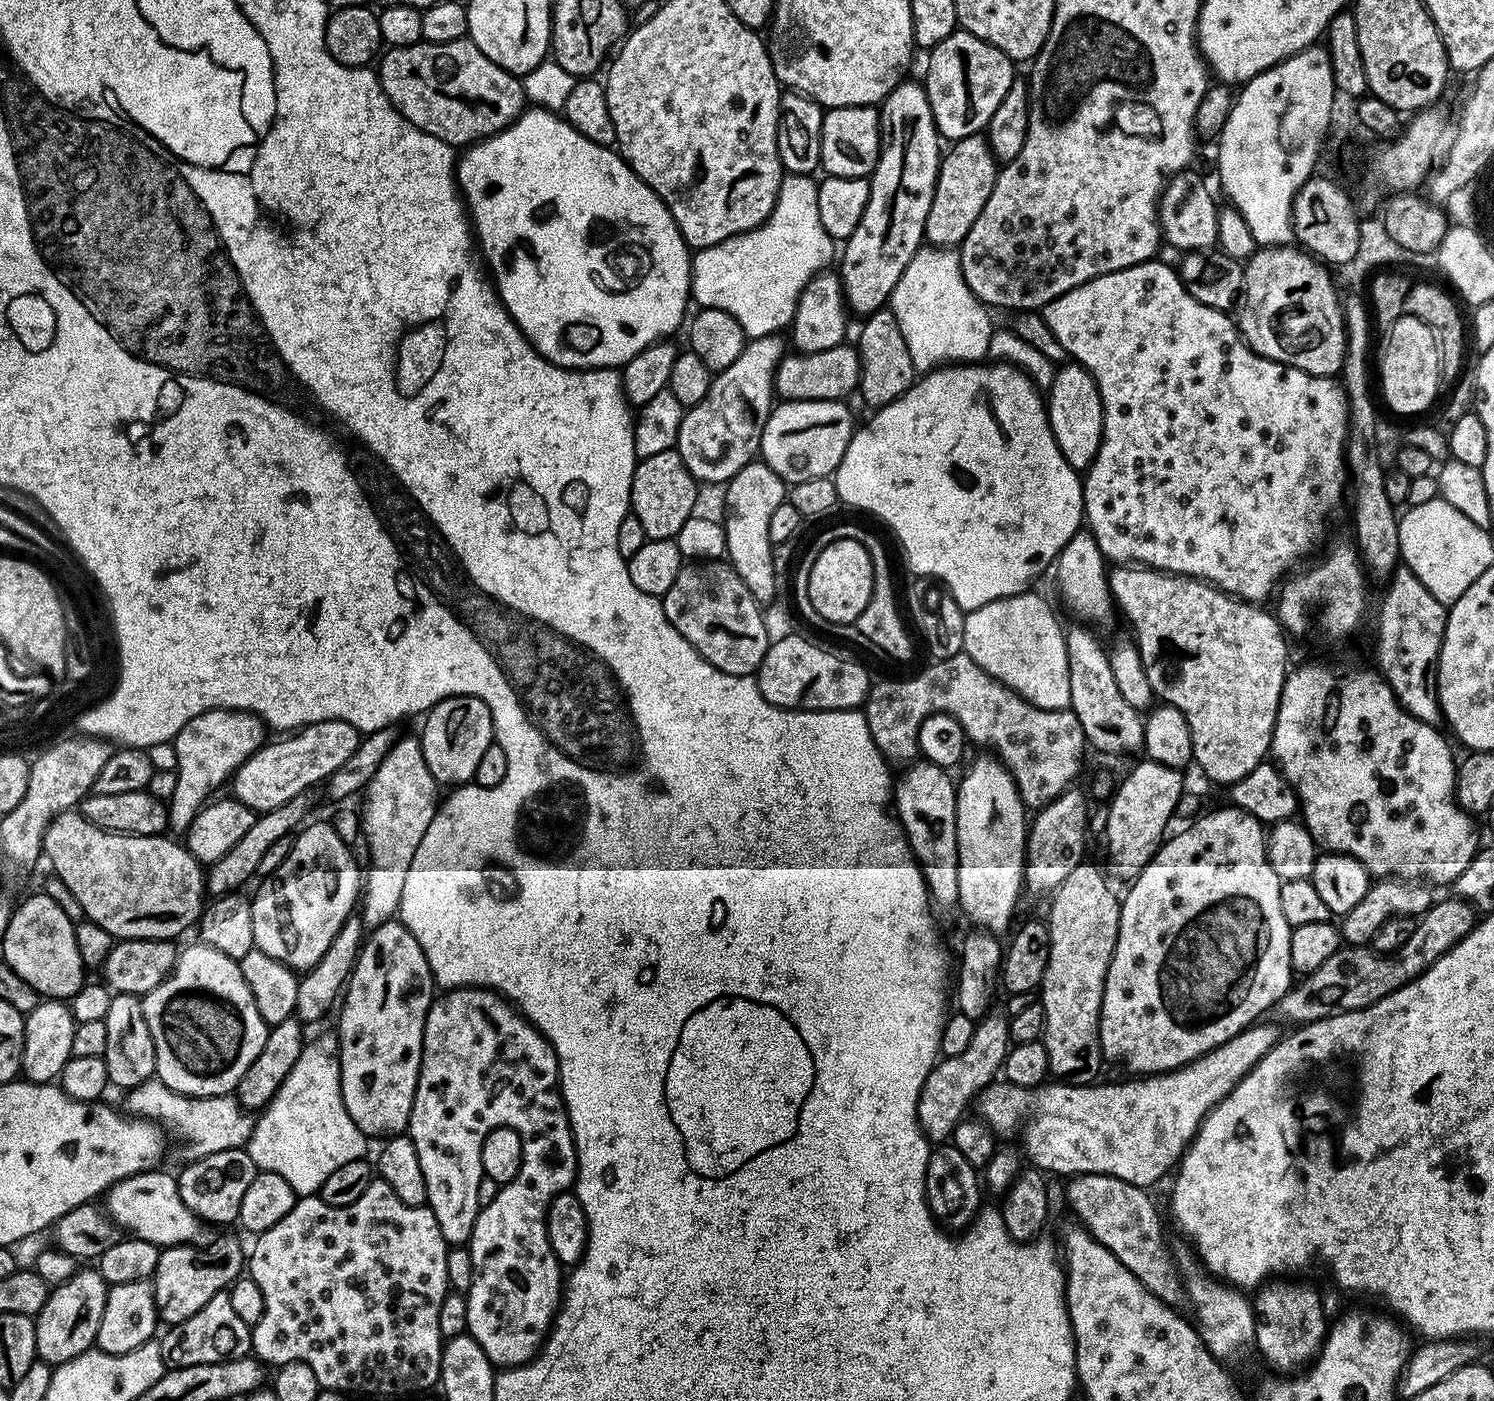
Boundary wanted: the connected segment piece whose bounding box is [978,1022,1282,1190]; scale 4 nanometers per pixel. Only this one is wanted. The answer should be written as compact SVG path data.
M1257 1022L1234 1034L1214 1050L1191 1060L1182 1068L1171 1072L1149 1075L1147 1078L1128 1078L1121 1084L1069 1084L1048 1082L1039 1088L1023 1088L1007 1082L993 1082L980 1093L979 1119L983 1120L997 1137L1012 1136L1024 1124L1024 1148L1033 1165L1045 1174L1057 1172L1063 1178L1084 1175L1087 1172L1113 1175L1125 1179L1143 1189L1151 1189L1164 1175L1179 1165L1187 1152L1200 1124L1208 1117L1208 1111L1222 1102L1238 1086L1238 1082L1254 1067L1276 1043L1282 1039L1277 1025Z

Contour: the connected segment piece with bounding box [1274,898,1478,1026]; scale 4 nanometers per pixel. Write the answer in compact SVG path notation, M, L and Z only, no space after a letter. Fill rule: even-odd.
M1459 898L1451 899L1437 899L1432 907L1416 920L1414 934L1410 934L1410 938L1406 938L1406 942L1402 942L1402 946L1398 946L1398 950L1376 952L1371 946L1342 946L1339 948L1327 962L1322 962L1322 966L1318 966L1318 970L1307 973L1301 979L1304 980L1301 984L1300 981L1293 983L1288 993L1274 1005L1274 1013L1276 1012L1277 1016L1275 1019L1277 1021L1285 1020L1286 1023L1292 1024L1288 1026L1313 1024L1319 1020L1336 1016L1340 1012L1353 1012L1359 1008L1370 1006L1374 1002L1394 994L1394 990L1406 986L1411 980L1418 979L1425 970L1434 966L1434 962L1439 956L1446 954L1459 940L1466 938L1466 934L1470 934L1472 927L1478 923L1478 913L1472 905Z

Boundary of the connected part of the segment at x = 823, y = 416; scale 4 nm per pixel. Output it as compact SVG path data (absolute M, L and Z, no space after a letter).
M786 400L777 403L762 430L759 459L789 485L806 482L806 478L832 476L846 454L846 446L850 446L854 431L852 412L846 405L844 400Z

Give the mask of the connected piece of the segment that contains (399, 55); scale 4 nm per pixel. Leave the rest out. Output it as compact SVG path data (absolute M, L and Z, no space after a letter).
M469 38L448 43L430 43L423 40L414 46L389 47L381 55L378 65L376 73L383 92L399 113L424 133L441 138L453 148L467 147L508 128L526 106L526 103L524 104L526 90L521 79L486 58Z

